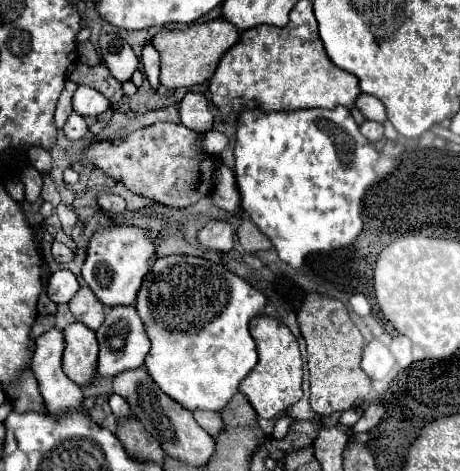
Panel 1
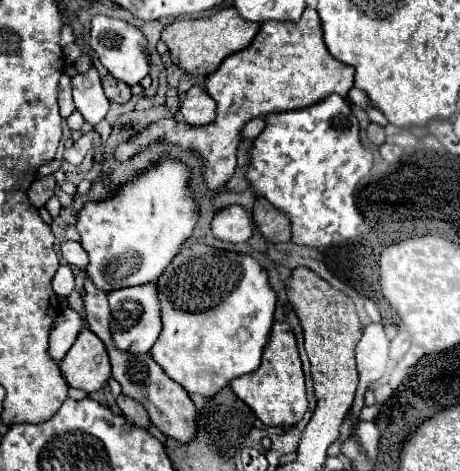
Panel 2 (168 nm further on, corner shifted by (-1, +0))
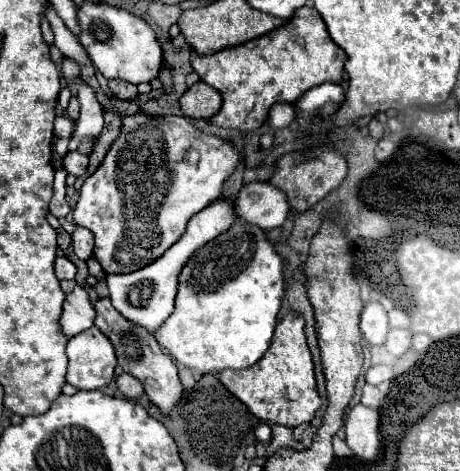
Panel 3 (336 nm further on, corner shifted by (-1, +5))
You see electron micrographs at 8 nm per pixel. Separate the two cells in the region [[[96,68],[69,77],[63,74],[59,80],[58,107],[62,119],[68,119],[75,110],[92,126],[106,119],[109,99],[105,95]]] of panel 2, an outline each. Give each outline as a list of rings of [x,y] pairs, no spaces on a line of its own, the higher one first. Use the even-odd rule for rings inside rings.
[[[96,68],[71,78],[72,99],[75,108],[84,120],[92,126],[106,119],[109,99],[105,95],[103,86]]]
[[[63,74],[59,80],[58,107],[62,119],[68,119],[76,108],[72,99],[72,85],[69,75]]]

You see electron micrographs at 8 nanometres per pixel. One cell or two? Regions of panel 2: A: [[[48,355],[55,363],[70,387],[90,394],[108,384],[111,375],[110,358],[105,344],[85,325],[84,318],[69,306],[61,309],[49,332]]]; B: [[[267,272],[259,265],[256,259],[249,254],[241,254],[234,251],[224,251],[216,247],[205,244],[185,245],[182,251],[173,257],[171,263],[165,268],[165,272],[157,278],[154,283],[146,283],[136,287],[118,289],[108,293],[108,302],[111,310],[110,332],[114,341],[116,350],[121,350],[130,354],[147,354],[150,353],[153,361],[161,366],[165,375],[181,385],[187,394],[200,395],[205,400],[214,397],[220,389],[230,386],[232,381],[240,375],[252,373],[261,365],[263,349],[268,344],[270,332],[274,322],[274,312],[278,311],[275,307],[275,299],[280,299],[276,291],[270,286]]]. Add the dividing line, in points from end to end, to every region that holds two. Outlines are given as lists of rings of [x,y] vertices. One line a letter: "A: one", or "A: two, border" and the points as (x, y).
A: two, border (84, 324), (72, 344), (58, 364)
B: two, border (155, 282), (161, 330), (150, 352)

